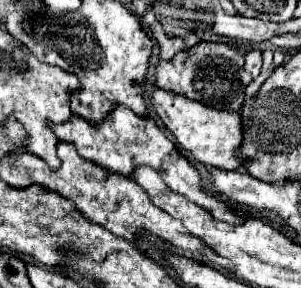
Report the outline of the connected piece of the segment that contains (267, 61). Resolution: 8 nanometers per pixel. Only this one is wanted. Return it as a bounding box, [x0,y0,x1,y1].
[254,50,274,82]

